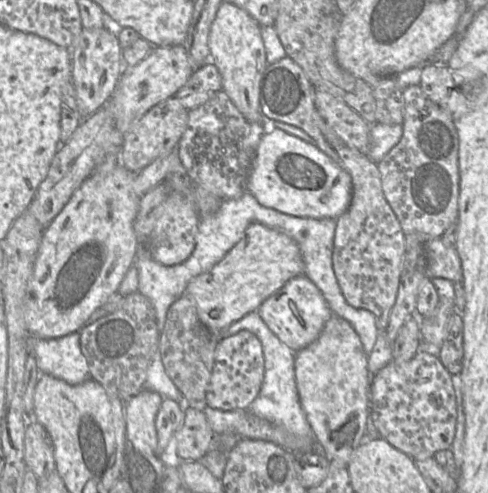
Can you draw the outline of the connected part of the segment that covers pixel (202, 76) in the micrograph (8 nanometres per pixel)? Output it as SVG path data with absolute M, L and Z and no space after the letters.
M207 61L200 67L196 67L183 87L174 95L181 104L191 110L211 96L222 90L222 78L216 65Z

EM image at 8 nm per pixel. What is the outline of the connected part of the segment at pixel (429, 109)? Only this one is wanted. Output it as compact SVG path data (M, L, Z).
M420 84L404 89L404 120L401 140L377 164L384 196L395 213L405 235L420 233L422 236L441 238L458 218L460 176L458 165L459 139L454 117L422 91Z

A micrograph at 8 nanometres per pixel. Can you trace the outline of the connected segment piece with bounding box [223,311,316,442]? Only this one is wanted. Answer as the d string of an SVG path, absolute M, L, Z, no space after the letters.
M257 311L246 314L233 322L223 334L223 337L235 335L241 330L248 330L255 334L261 342L264 356L264 378L260 391L254 401L247 408L251 413L270 420L283 428L296 440L315 442L315 434L307 420L306 414L300 404L295 381L293 352L285 345L265 324Z

